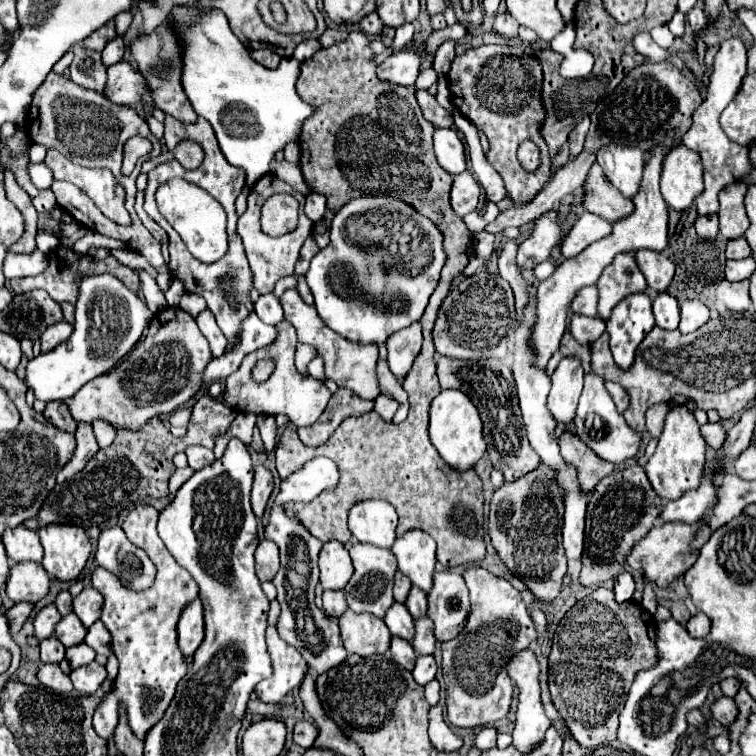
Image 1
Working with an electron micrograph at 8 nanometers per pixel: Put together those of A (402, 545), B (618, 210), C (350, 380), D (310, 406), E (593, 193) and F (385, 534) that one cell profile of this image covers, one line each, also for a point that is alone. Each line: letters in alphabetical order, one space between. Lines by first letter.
A
B E
C
D
F

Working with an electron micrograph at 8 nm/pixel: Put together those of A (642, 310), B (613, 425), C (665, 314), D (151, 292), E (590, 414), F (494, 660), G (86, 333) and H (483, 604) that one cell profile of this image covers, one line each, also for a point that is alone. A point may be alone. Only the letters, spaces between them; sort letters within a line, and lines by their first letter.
A
B E
C
D
F H
G

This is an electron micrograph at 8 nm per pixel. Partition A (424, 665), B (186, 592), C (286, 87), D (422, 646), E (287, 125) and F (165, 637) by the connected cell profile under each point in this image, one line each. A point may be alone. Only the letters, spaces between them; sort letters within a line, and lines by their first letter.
A
B F
C E
D

